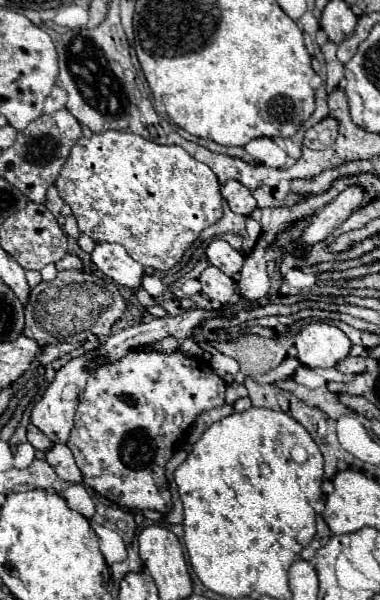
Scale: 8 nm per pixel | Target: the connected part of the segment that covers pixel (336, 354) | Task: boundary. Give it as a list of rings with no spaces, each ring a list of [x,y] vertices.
[[[310,322],[296,334],[298,360],[308,368],[332,368],[350,352],[350,338],[326,322]]]

